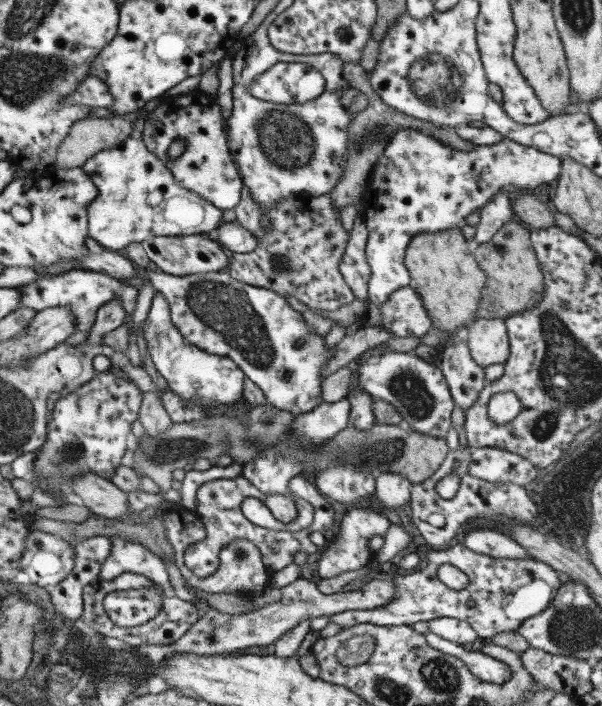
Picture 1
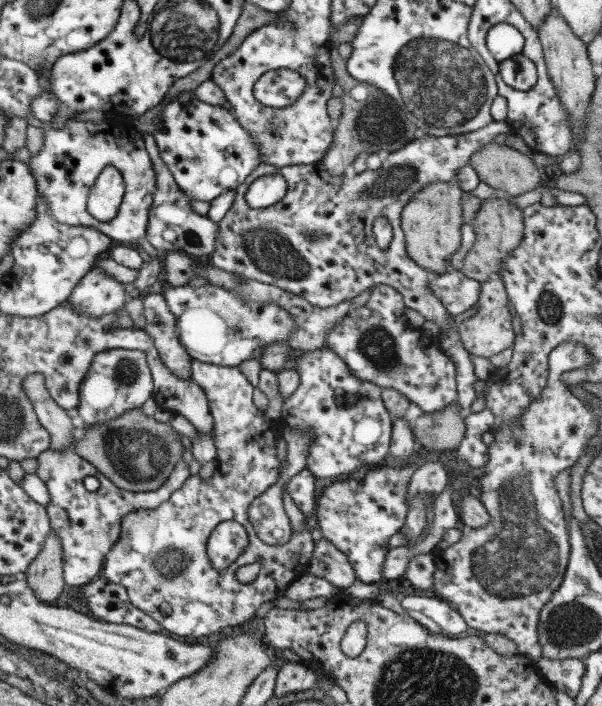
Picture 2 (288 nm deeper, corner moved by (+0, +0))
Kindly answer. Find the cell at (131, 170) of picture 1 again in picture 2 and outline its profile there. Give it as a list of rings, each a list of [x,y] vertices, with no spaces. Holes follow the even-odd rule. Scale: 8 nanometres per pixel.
[[[67,122],[65,128],[61,130],[51,130],[45,128],[43,130],[43,148],[39,150],[37,156],[31,158],[31,168],[33,168],[33,178],[37,182],[37,192],[41,192],[47,200],[47,206],[51,210],[51,216],[61,224],[69,224],[69,226],[87,226],[87,228],[95,228],[101,234],[105,234],[107,238],[113,240],[113,244],[123,244],[123,246],[133,246],[137,248],[137,240],[147,236],[147,224],[149,224],[149,216],[151,216],[151,200],[157,188],[157,176],[155,176],[155,166],[149,158],[149,152],[145,148],[145,138],[143,134],[139,134],[137,130],[115,130],[109,128],[107,122],[101,124],[91,124],[91,122]],[[105,166],[115,166],[123,178],[123,186],[125,186],[125,194],[119,206],[119,212],[115,214],[115,218],[111,218],[109,222],[99,222],[95,220],[89,212],[87,212],[87,196],[89,196],[89,188],[93,186],[95,178],[101,174],[101,170]]]

